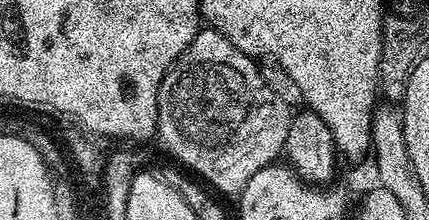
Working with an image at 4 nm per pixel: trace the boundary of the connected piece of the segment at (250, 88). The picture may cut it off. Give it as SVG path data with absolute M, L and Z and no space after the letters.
M203 28L163 77L159 89L157 138L176 158L176 163L184 162L179 164L188 171L196 170L191 172L204 183L212 182L221 193L235 196L243 191L253 176L257 176L257 172L261 172L261 168L272 165L278 159L275 157L284 153L291 116L292 111L281 100L281 96L277 96L277 92L273 92L273 88L269 88L264 80L256 59L229 44L221 32Z

